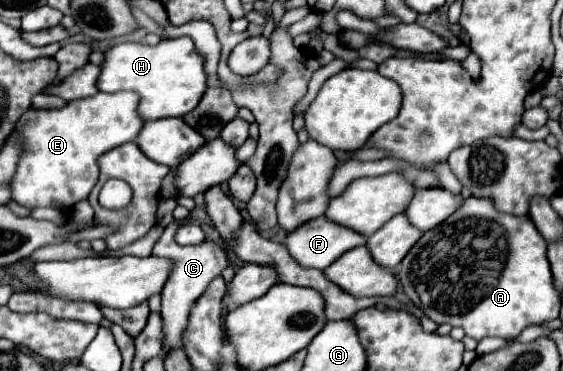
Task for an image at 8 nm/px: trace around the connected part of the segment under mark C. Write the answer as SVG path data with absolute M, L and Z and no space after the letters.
M170 223L166 226L164 234L154 244L154 250L152 250L152 256L164 256L164 258L172 260L172 272L170 272L168 280L164 282L164 288L162 288L164 296L162 296L162 310L160 310L162 322L164 322L164 350L182 346L182 332L184 332L186 322L188 322L190 306L206 290L206 286L228 266L226 252L216 242L204 240L204 244L198 244L198 246L176 244L174 234L178 227L179 224L177 223Z

